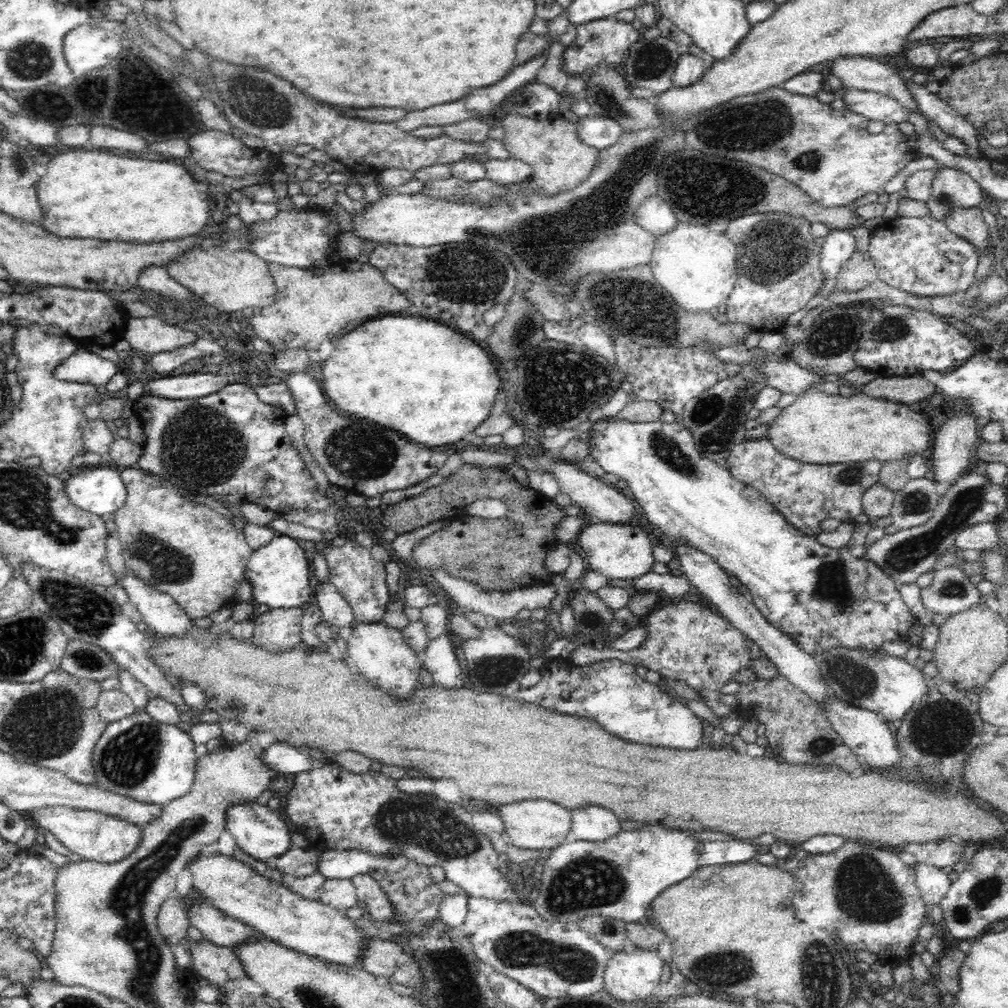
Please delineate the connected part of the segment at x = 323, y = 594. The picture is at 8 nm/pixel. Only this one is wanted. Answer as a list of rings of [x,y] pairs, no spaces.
[[[330,581],[318,583],[313,600],[320,607],[324,621],[336,630],[354,626],[356,620],[351,606]]]

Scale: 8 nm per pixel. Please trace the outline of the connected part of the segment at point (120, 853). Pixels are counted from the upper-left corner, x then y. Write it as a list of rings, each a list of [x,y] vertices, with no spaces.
[[[65,807],[40,808],[30,812],[32,824],[56,835],[56,838],[84,860],[115,863],[131,856],[142,842],[143,831],[127,819],[93,810]]]

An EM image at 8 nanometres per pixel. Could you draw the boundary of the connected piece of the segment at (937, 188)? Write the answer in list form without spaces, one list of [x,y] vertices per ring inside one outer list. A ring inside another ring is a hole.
[[[940,166],[935,171],[930,199],[926,202],[932,219],[944,224],[945,216],[954,207],[976,207],[987,197],[967,172],[956,167]]]

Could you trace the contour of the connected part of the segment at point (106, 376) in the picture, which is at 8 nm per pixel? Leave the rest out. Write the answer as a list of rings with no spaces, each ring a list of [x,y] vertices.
[[[84,347],[65,358],[55,368],[55,377],[63,382],[83,382],[94,386],[105,385],[119,372],[116,362],[104,359]]]

